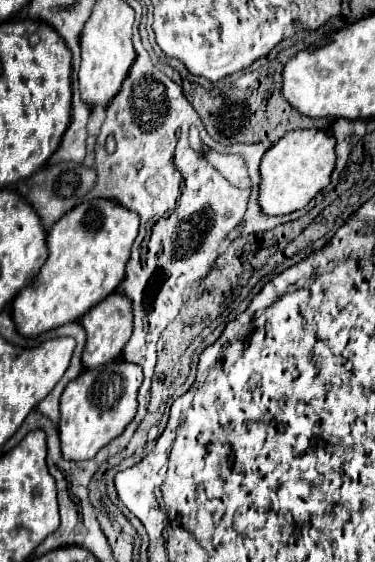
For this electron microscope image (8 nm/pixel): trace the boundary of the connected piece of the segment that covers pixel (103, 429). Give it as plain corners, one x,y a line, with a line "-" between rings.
113,360
95,370
83,370
61,394
59,438
61,452
67,460
93,458
105,444
119,436
131,422
137,410
137,390
143,382
143,372
131,362

